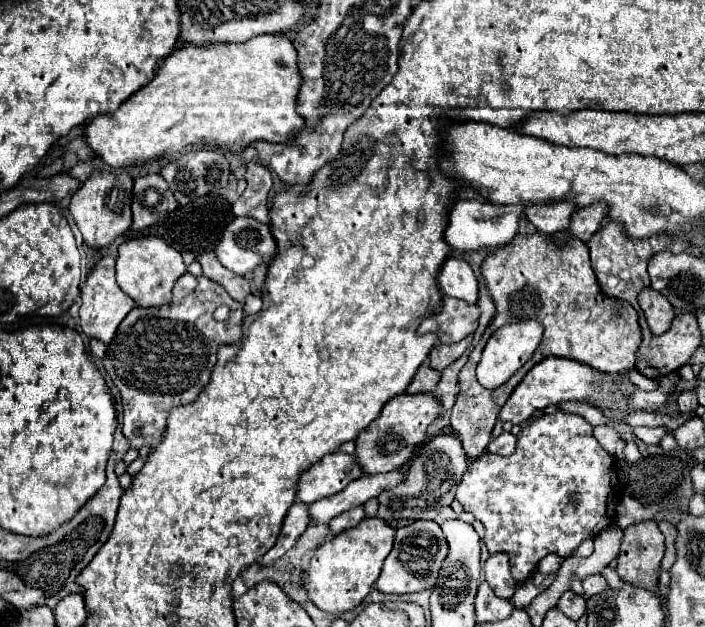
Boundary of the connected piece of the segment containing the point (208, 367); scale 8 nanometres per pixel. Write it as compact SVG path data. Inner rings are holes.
M183 274L175 286L173 286L173 300L171 304L159 306L159 308L133 308L125 320L121 322L113 342L107 346L103 366L107 374L111 376L113 384L117 386L121 400L123 400L123 434L129 440L131 448L143 448L151 446L155 448L161 442L161 436L165 434L167 428L167 418L173 408L191 404L197 394L207 386L211 380L213 366L217 362L217 350L221 346L231 346L241 338L241 324L243 324L243 304L233 300L225 288L205 276L193 276L193 274ZM225 304L229 306L229 316L225 320L215 320L213 314L215 310ZM141 428L141 436L135 438L133 430Z

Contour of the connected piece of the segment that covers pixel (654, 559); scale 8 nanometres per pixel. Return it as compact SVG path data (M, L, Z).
M655 520L635 522L623 530L617 572L621 580L655 588L659 564L665 550L665 538Z

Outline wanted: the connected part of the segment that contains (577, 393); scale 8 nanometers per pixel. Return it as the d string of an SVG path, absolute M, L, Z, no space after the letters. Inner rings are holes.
M545 358L541 364L535 364L525 378L517 384L509 400L499 412L501 422L513 422L513 424L523 424L535 410L545 410L551 404L561 404L561 402L587 402L593 404L601 410L611 410L611 412L627 412L627 410L661 410L669 404L669 398L677 392L677 384L681 382L681 376L667 374L657 378L657 388L655 390L641 390L631 382L629 374L605 374L589 368L587 364L581 364L577 360L567 360L567 358ZM619 386L627 386L629 392L617 390Z

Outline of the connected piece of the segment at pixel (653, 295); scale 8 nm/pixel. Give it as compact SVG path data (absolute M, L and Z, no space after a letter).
M645 288L639 294L639 306L643 308L647 324L649 324L651 332L655 336L661 336L661 334L665 334L669 330L669 326L671 326L671 322L675 318L675 310L667 302L665 296L661 296L653 288Z

